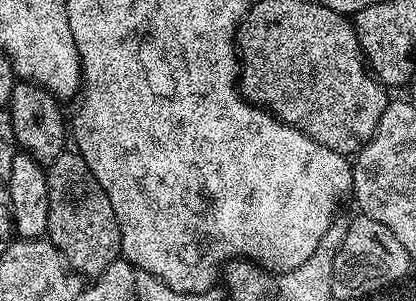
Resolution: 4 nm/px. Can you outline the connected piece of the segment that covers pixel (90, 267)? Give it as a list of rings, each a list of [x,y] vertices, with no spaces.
[[[65,151],[46,166],[49,183],[49,223],[46,236],[62,251],[70,265],[84,278],[102,275],[112,263],[120,260],[121,231],[109,195],[101,191],[97,175],[77,151]]]

